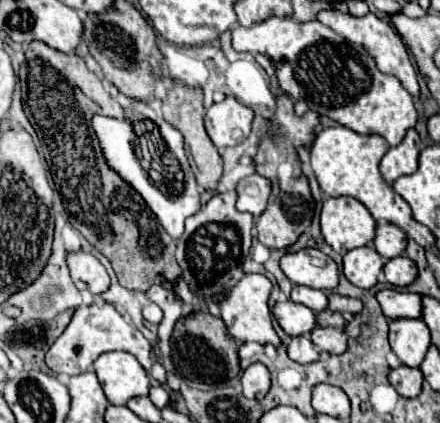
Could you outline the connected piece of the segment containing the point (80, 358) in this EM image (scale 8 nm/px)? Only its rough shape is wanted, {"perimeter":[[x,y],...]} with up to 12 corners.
{"perimeter":[[113,305],[79,307],[47,351],[81,375],[105,351],[151,371],[149,341]]}

